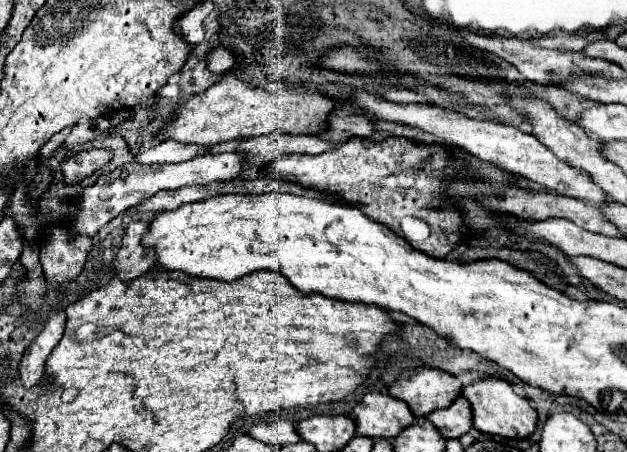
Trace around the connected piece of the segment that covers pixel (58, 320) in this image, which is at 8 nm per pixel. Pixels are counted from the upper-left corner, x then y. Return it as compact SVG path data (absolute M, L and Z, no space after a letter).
M56 312L52 314L46 324L44 330L36 336L36 340L30 344L30 348L24 352L22 360L20 360L20 378L24 386L34 386L40 376L44 374L44 362L48 358L48 354L54 350L54 346L60 342L62 332L64 332L64 312Z

